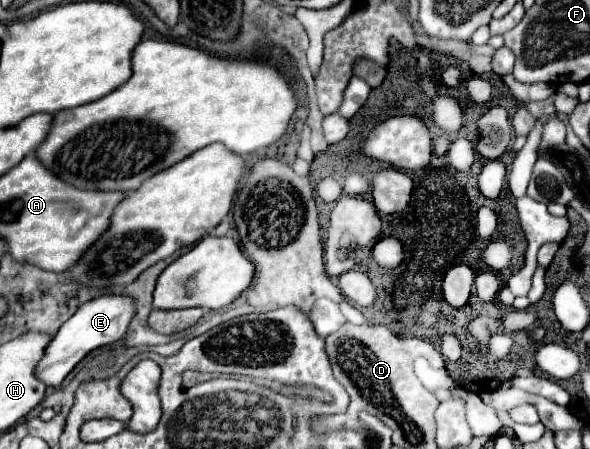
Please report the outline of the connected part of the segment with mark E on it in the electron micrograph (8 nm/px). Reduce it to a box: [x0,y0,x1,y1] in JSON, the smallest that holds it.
[35,296,135,386]

